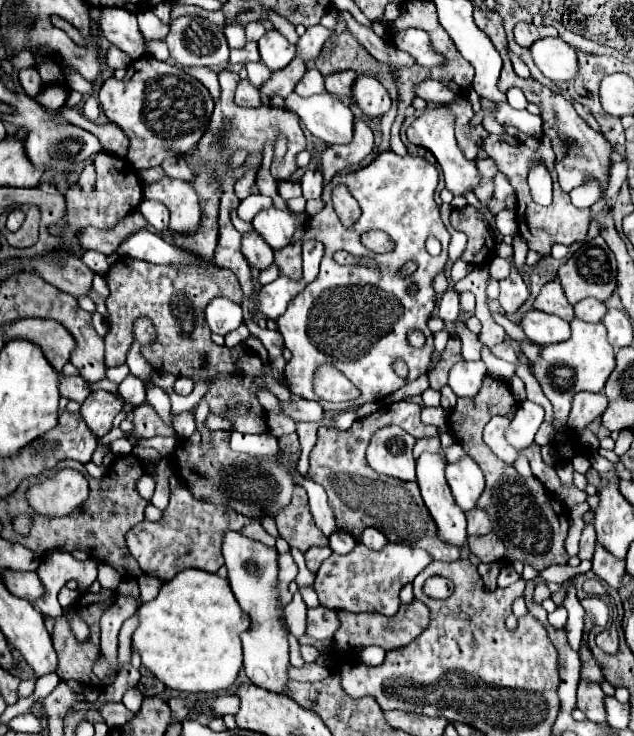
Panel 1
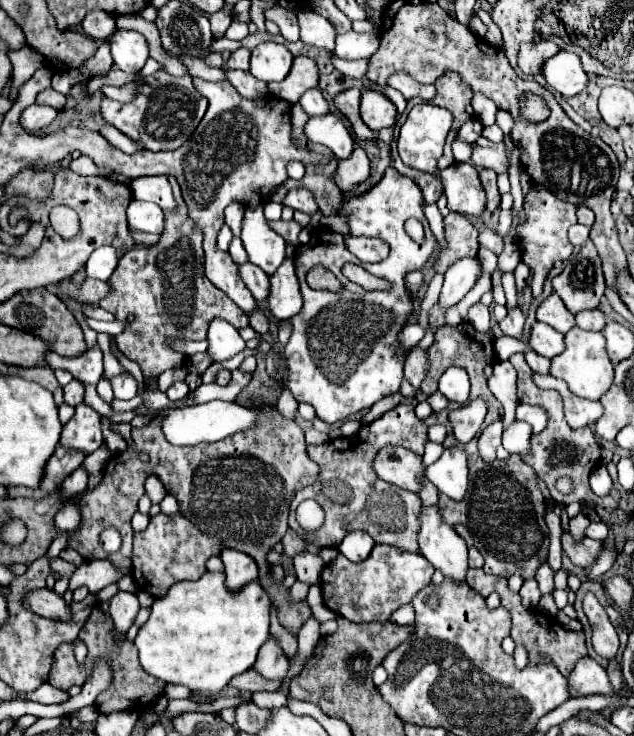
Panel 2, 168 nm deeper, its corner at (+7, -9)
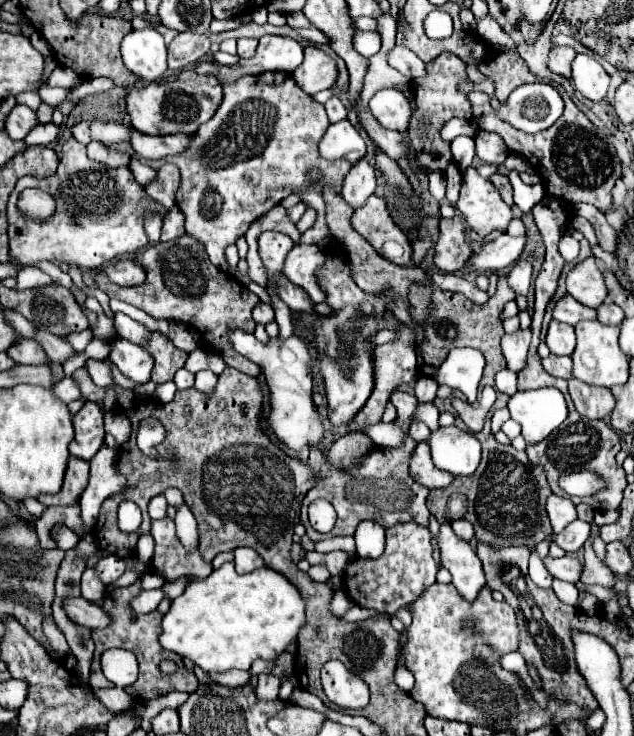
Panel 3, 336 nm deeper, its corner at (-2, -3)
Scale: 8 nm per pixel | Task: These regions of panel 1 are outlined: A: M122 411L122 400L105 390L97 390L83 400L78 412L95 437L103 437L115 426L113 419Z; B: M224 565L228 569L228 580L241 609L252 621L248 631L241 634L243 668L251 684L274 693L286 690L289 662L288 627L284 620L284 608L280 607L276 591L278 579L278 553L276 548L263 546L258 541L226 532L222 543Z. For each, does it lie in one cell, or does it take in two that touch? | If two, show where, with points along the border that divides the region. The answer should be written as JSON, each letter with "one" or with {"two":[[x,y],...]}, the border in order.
{"A":"one","B":"one"}

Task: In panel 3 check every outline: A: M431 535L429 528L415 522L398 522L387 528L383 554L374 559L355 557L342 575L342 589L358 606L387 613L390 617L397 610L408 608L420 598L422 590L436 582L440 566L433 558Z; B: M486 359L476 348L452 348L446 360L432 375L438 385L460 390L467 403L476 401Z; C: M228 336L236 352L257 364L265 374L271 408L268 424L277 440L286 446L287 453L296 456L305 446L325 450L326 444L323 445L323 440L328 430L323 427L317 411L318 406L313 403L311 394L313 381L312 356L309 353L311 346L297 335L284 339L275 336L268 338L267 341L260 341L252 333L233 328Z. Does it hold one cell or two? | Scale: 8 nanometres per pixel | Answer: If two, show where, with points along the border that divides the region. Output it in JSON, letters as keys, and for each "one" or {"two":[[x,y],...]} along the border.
{"A":"one","B":"one","C":"one"}

